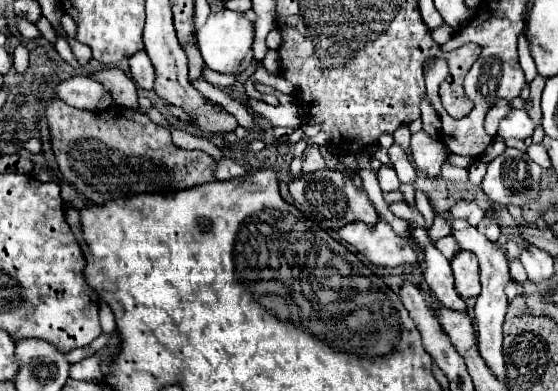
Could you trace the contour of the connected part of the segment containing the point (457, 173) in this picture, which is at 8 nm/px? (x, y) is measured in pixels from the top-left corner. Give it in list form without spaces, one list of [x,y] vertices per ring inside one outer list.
[[[448,160],[442,164],[442,176],[448,182],[462,182],[462,184],[468,182],[468,170],[466,168],[458,168],[458,166],[450,164]]]

